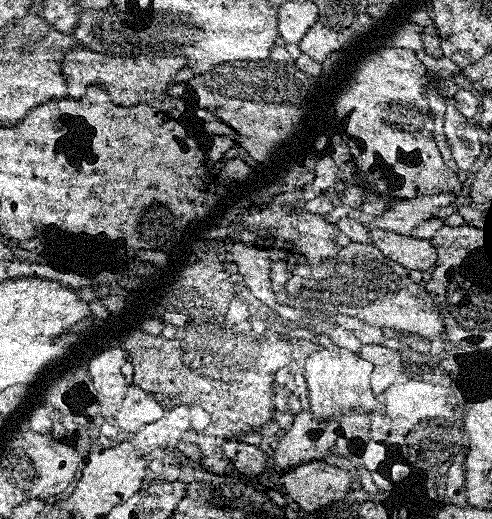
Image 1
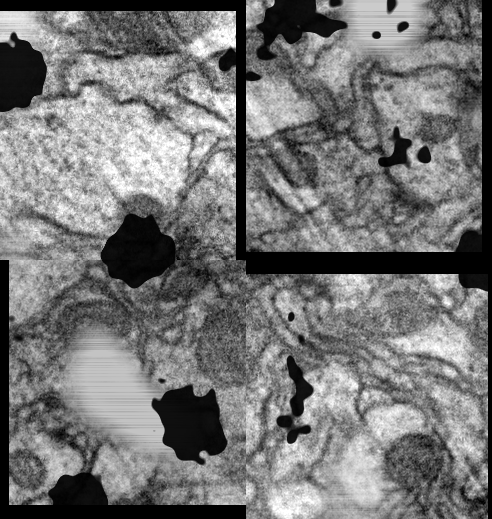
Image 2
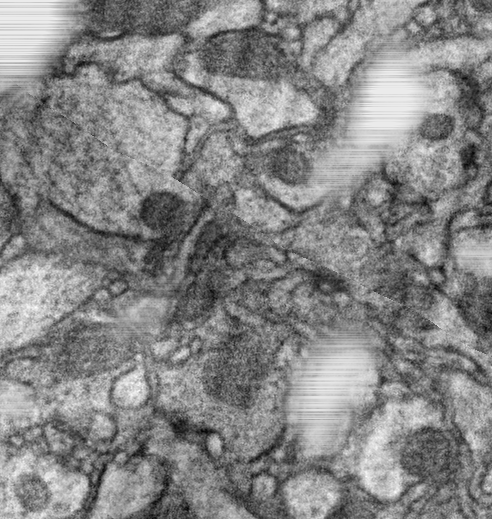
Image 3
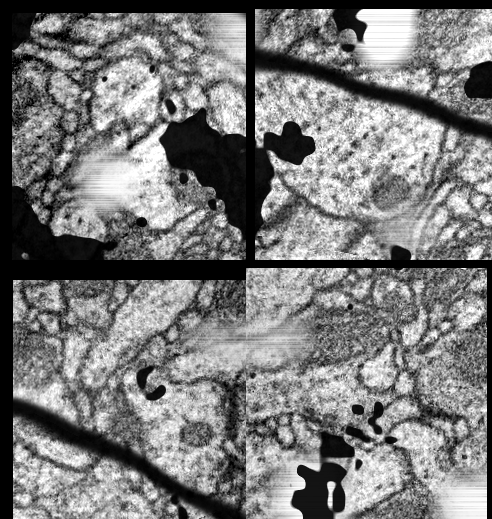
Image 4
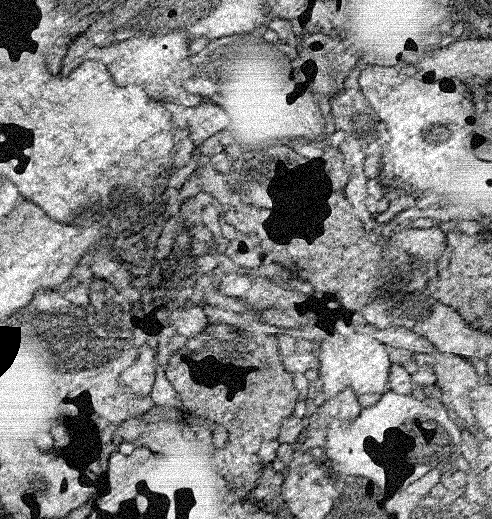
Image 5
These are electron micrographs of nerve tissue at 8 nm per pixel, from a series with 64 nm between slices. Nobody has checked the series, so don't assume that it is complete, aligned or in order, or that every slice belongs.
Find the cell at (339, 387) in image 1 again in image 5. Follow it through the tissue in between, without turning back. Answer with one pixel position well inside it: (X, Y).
(352, 357)

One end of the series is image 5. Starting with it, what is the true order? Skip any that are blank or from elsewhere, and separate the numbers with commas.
5, 4, 3, 2, 1

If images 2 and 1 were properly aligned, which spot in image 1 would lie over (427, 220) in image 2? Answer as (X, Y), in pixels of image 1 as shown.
(402, 213)

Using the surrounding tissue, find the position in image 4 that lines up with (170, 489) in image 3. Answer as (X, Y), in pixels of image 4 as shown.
(415, 479)

